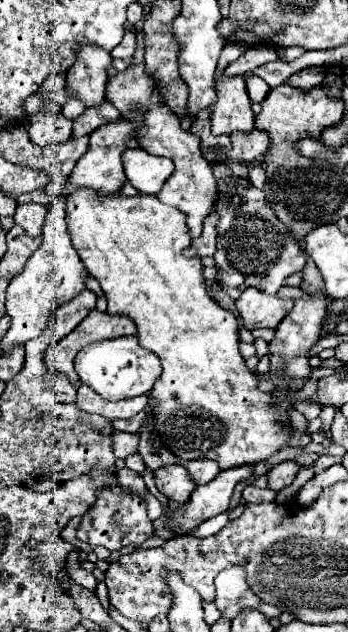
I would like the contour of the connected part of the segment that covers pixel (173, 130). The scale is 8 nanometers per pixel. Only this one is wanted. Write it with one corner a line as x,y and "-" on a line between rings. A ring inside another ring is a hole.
129,64
123,72
117,72
113,78
107,80
107,100
115,104
115,108
123,114
125,120
131,120
131,112
135,112
137,108
143,110
143,128
135,132
139,148
143,148
149,154
173,160
175,172
159,190
157,198
169,206
175,206
185,214
189,234
191,238
195,238
203,228
205,216
213,208
213,198
215,198
213,166
203,158
199,148
199,138
181,128
181,120
167,108
163,96
159,94
161,92
155,90
155,80
145,72
145,64

